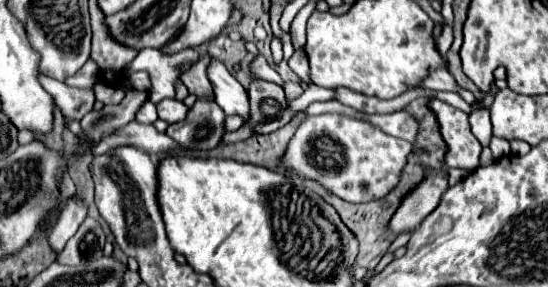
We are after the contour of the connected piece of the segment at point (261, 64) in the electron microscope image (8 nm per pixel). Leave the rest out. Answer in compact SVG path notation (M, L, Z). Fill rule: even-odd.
M258 53L256 57L254 57L254 61L250 63L250 73L252 73L252 77L254 79L264 79L264 81L280 81L280 85L282 85L282 79L280 79L280 75L268 65L268 61L266 61L266 57L262 55L262 53Z

